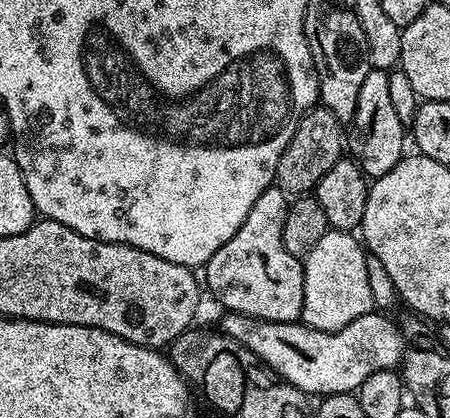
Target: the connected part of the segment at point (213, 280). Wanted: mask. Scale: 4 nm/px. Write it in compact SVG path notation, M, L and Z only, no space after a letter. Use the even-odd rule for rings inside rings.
M279 186L266 188L254 200L254 208L250 208L250 216L246 216L242 228L210 256L206 264L208 286L225 311L271 322L294 322L300 318L304 307L304 268L301 259L286 252L282 240L289 205L289 195Z

